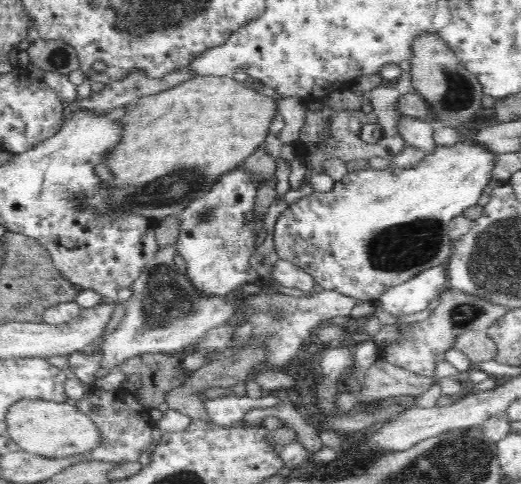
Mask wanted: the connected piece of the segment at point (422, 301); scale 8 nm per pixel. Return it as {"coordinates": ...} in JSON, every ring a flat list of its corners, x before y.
{"coordinates":[[446,265,434,267,408,282,390,287,376,299,376,304,394,317,406,317,428,309,430,301,448,288,446,268]]}

